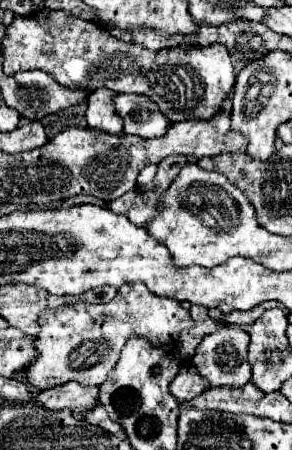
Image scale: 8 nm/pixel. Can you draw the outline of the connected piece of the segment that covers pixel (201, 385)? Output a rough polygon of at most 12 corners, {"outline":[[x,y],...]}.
{"outline":[[182,365],[170,393],[178,401],[190,401],[206,389],[192,365]]}

